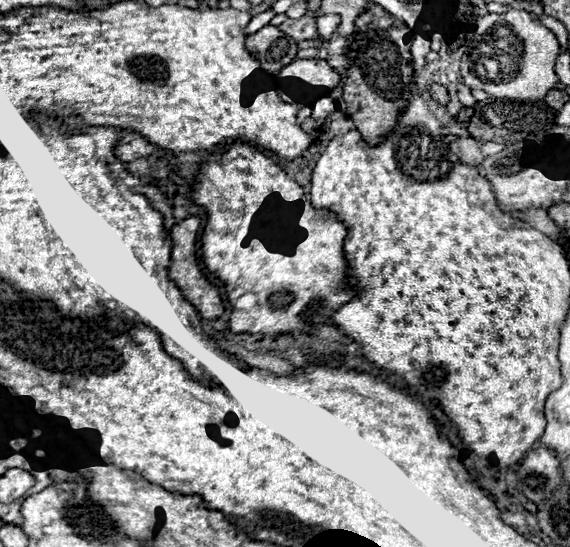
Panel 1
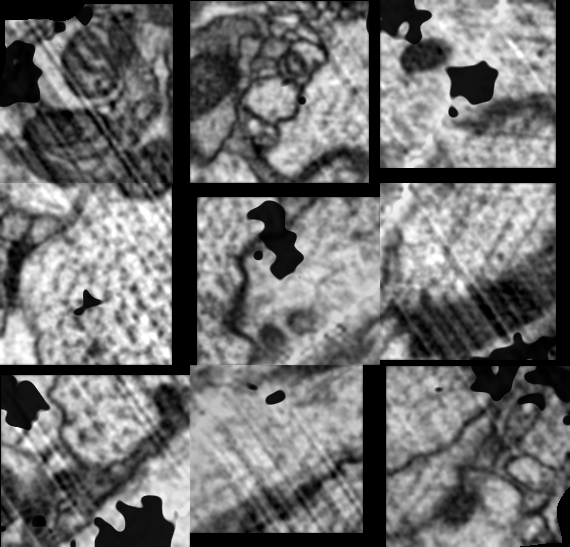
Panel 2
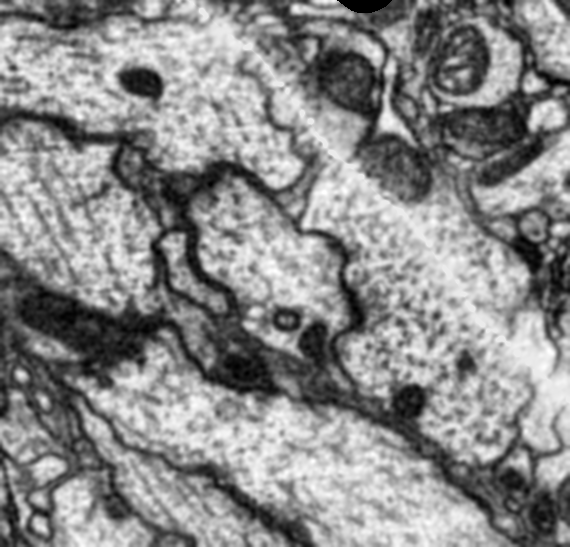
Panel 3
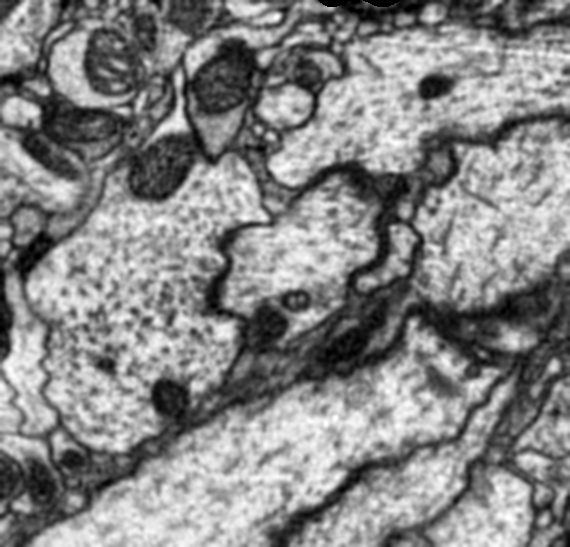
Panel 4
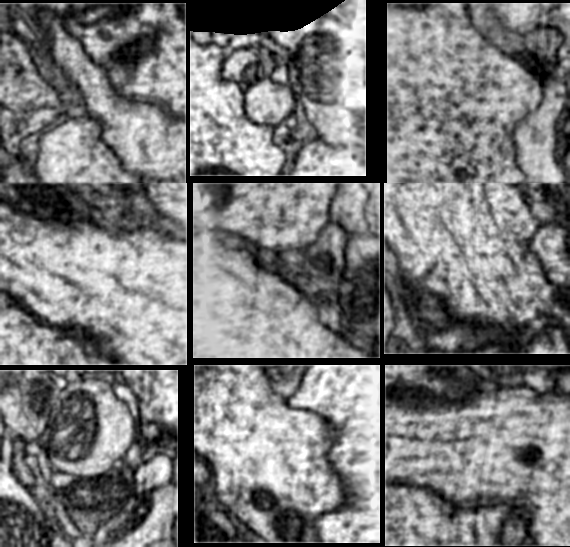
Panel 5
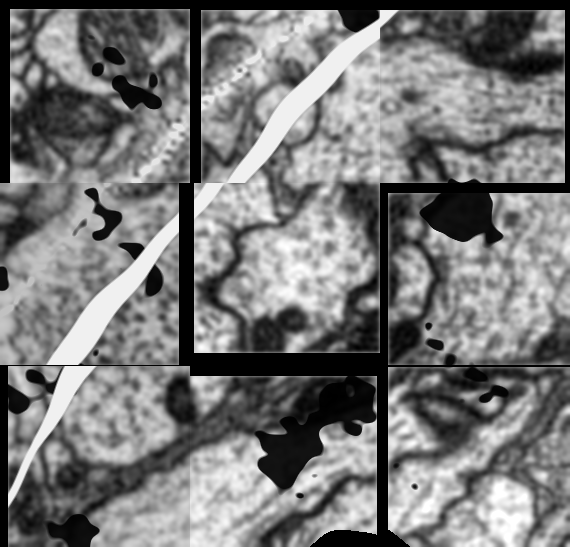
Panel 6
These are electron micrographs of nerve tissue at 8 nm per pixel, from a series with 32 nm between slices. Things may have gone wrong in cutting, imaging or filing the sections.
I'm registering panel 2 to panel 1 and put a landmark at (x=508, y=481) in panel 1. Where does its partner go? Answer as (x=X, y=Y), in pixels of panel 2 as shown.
(x=88, y=483)

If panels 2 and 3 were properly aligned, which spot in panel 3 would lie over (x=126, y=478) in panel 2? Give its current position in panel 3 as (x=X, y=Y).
(x=453, y=480)

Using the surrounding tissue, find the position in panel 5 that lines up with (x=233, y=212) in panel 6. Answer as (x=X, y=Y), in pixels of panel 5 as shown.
(x=347, y=403)

